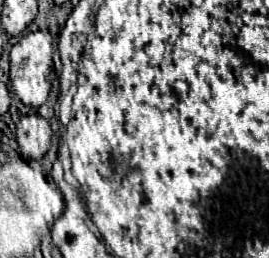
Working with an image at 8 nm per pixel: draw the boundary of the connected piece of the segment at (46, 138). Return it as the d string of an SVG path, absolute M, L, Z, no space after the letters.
M25 115L17 125L17 143L25 157L41 159L51 147L51 127L41 115Z

